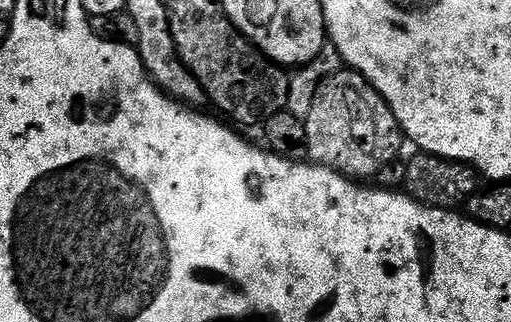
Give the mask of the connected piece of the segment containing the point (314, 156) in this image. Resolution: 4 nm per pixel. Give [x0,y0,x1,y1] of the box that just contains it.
[306,70,404,178]

